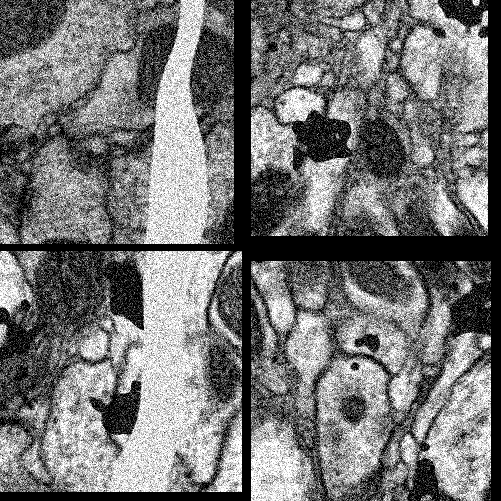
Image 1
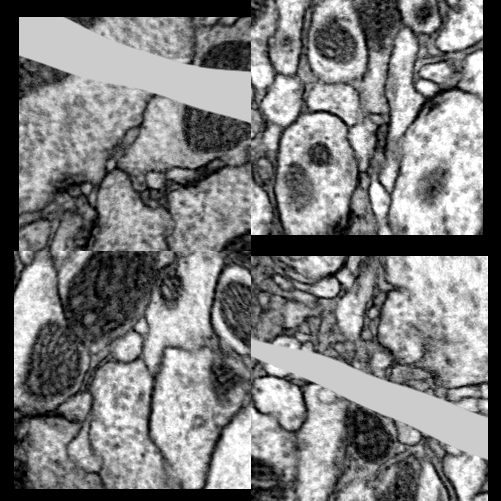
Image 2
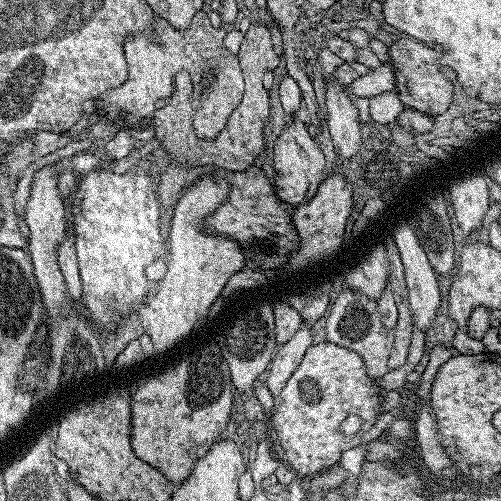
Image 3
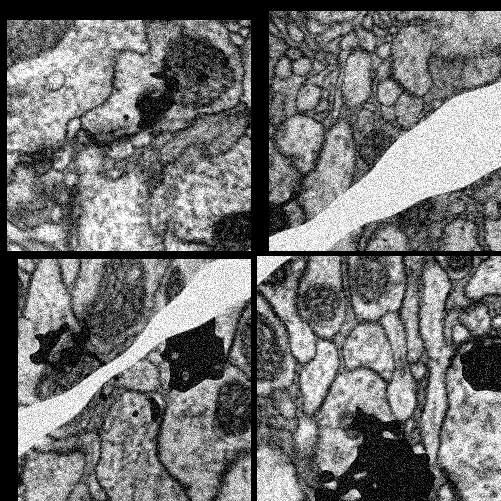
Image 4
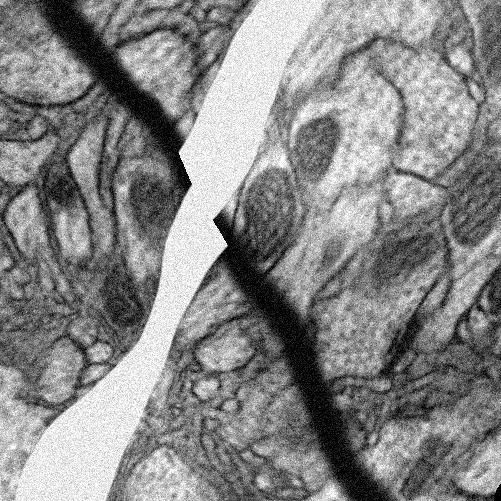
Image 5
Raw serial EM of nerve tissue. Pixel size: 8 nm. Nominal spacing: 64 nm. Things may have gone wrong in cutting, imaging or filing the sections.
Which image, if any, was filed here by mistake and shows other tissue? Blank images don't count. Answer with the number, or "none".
none

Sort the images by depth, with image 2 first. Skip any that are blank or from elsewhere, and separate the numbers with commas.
2, 1, 4, 5, 3

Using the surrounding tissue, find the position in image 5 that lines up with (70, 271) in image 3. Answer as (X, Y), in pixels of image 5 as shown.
(442, 285)

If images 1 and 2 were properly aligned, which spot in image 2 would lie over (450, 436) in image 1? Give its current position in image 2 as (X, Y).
(420, 188)

